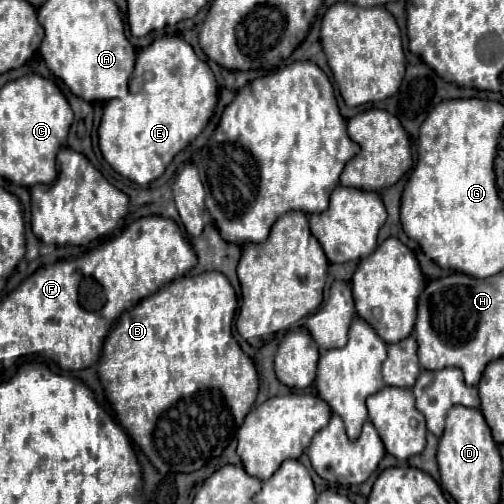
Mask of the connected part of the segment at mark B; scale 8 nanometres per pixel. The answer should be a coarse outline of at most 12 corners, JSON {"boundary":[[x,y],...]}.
{"boundary":[[224,273],[124,311],[100,383],[160,473],[220,457],[256,401]]}

